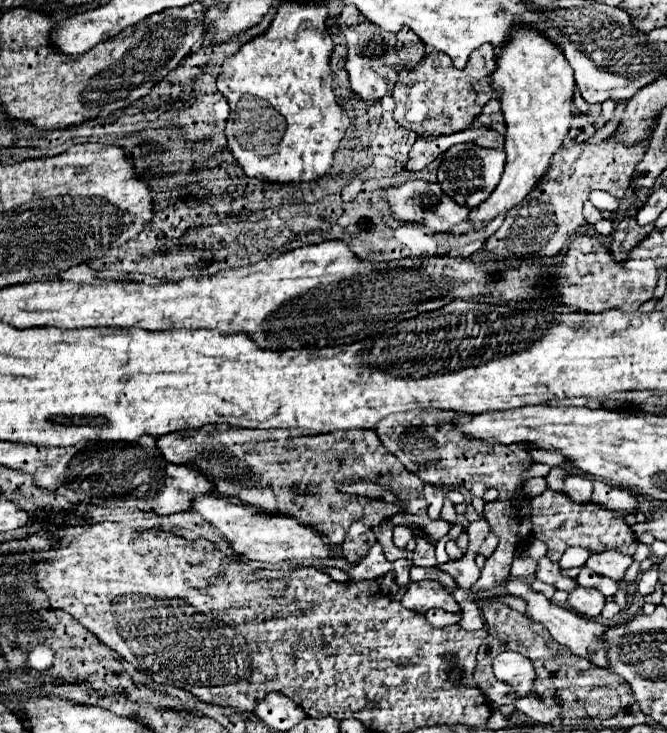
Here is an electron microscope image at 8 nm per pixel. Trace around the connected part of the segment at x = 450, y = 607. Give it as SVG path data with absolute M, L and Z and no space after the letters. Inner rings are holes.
M422 580L418 583L410 583L400 603L412 611L426 611L432 607L460 613L460 605L452 597L452 593L437 580Z

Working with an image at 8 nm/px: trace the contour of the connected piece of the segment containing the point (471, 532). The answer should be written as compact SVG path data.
M478 519L478 521L474 521L474 523L468 527L468 537L470 537L468 551L478 553L478 547L480 547L482 541L486 539L486 535L488 535L488 523L486 523L486 519Z

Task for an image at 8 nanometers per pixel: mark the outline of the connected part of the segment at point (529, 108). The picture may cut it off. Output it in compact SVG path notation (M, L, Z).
M514 25L504 45L496 51L496 69L490 73L488 83L500 95L506 121L504 151L508 159L502 181L494 193L472 211L472 223L486 223L518 205L548 169L550 159L556 149L560 149L568 129L584 123L592 123L596 130L603 127L598 120L601 113L572 114L572 95L576 89L572 67L564 59L564 51L544 33L532 25Z

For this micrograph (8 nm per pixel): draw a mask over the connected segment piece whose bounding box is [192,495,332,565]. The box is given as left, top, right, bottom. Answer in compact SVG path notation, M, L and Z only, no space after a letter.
M194 497L192 511L200 513L204 521L208 521L220 535L224 535L234 549L236 555L264 561L264 563L280 563L286 559L308 559L308 557L330 557L330 547L324 539L306 525L300 525L296 519L268 513L264 509L256 509L250 505L242 505L238 499L224 497Z

